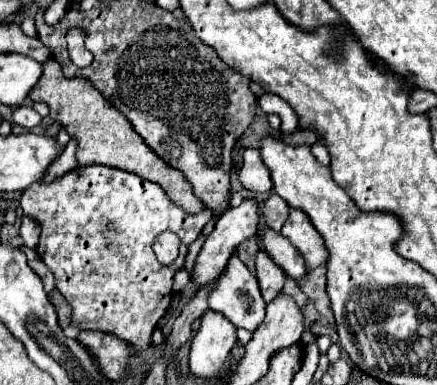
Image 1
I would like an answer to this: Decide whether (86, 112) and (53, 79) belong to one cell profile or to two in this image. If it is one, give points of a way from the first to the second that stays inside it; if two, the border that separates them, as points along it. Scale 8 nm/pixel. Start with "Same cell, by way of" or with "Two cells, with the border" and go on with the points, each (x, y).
Same cell, by way of (69, 92)

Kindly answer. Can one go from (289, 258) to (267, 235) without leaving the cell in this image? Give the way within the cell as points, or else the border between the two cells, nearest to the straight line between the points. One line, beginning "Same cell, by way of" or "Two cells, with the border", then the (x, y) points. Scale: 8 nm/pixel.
Same cell, by way of (279, 247)

